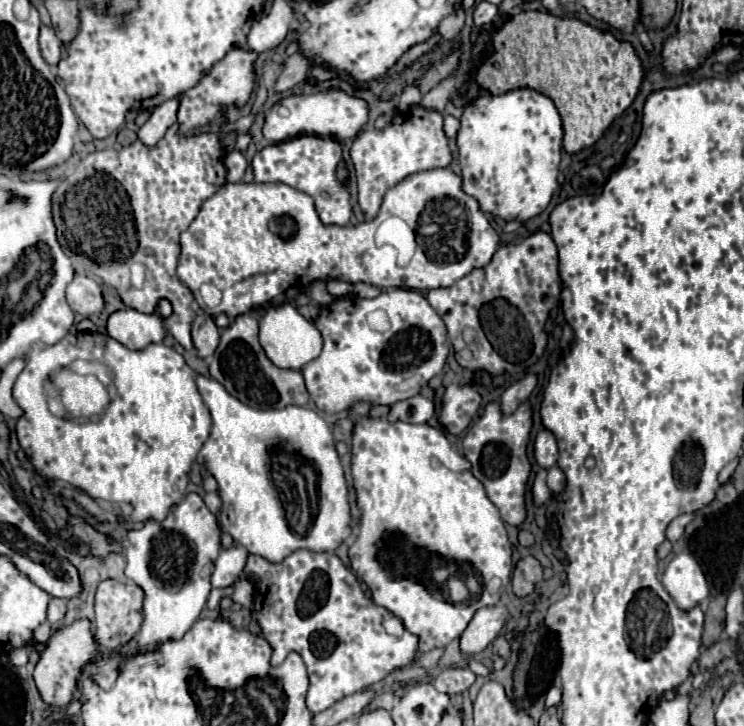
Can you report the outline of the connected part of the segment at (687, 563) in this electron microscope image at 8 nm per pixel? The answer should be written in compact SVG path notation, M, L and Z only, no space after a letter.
M680 553L668 563L662 575L662 585L682 611L704 605L710 595L708 581L698 561L688 553Z

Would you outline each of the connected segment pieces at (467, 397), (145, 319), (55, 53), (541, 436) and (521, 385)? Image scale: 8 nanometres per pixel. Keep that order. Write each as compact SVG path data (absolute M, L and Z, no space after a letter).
M448 385L438 419L450 433L460 435L480 409L480 401L480 393L470 385Z
M160 301L154 315L144 315L134 309L116 311L108 319L108 335L128 349L144 349L150 343L160 343L166 335L162 319L168 317L170 311L172 307L168 305L168 301Z
M42 25L40 29L40 51L42 51L42 57L48 65L56 67L62 59L62 43L58 41L56 33L52 27L46 27Z
M540 431L536 435L536 443L534 443L534 459L540 467L550 469L556 465L558 461L558 445L556 445L556 437L550 431Z
M528 373L524 379L510 385L500 397L500 401L504 405L504 413L512 413L512 409L516 409L516 405L520 405L520 401L526 401L528 395L532 393L532 389L536 387L536 383L538 383L538 377L534 373Z

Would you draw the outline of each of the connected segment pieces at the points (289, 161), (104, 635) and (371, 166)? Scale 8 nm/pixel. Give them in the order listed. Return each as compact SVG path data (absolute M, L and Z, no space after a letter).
M304 135L292 141L268 145L252 159L254 181L258 183L286 183L314 199L316 211L324 225L348 225L352 217L352 205L348 191L336 179L336 165L342 159L342 147L332 137Z
M106 579L96 591L96 623L94 623L94 641L104 651L114 651L120 645L126 645L140 631L140 609L142 609L142 589L134 583L120 583Z
M420 105L412 107L410 111L398 113L394 121L384 129L364 129L362 135L354 139L350 157L358 179L358 203L366 219L376 217L384 193L404 177L426 169L448 167L452 163L448 137L444 135L442 113L424 109Z

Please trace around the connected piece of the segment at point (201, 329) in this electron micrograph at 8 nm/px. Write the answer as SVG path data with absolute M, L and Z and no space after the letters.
M206 313L196 315L192 323L192 339L200 357L210 357L216 351L220 341L220 331L210 315Z

